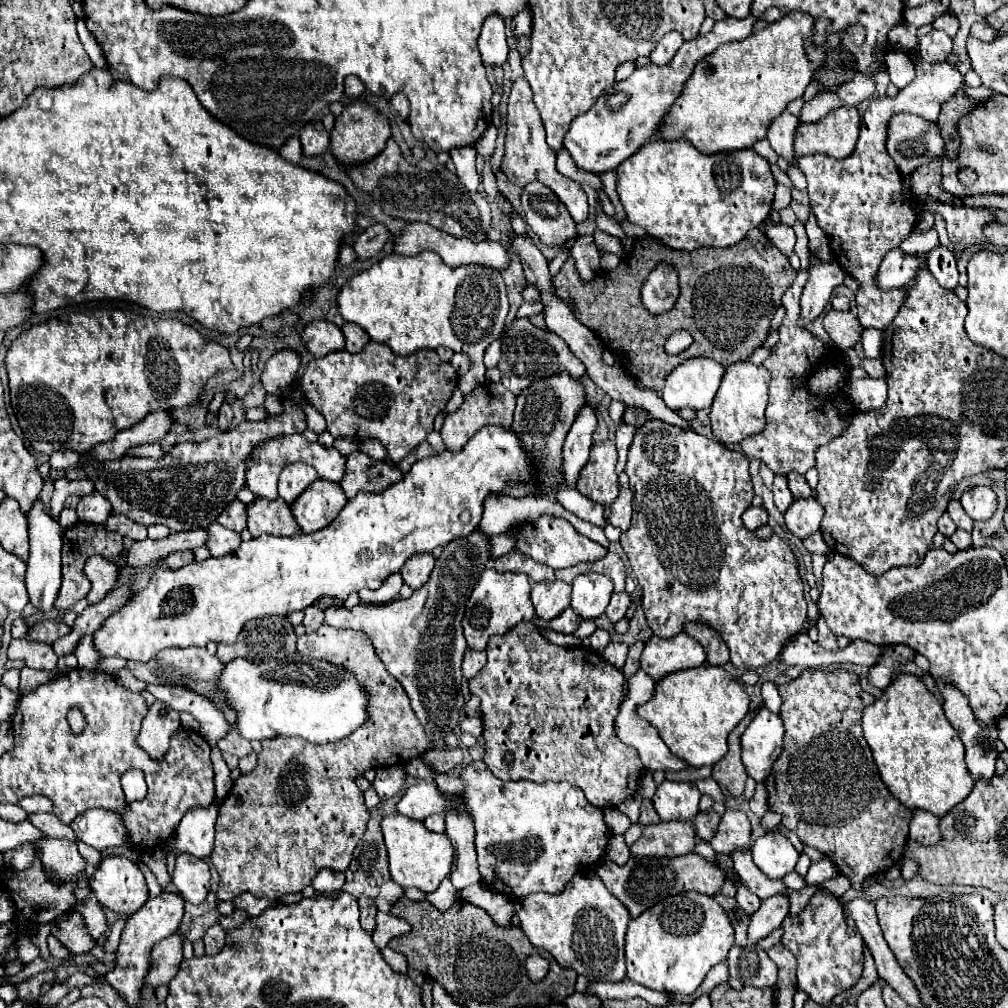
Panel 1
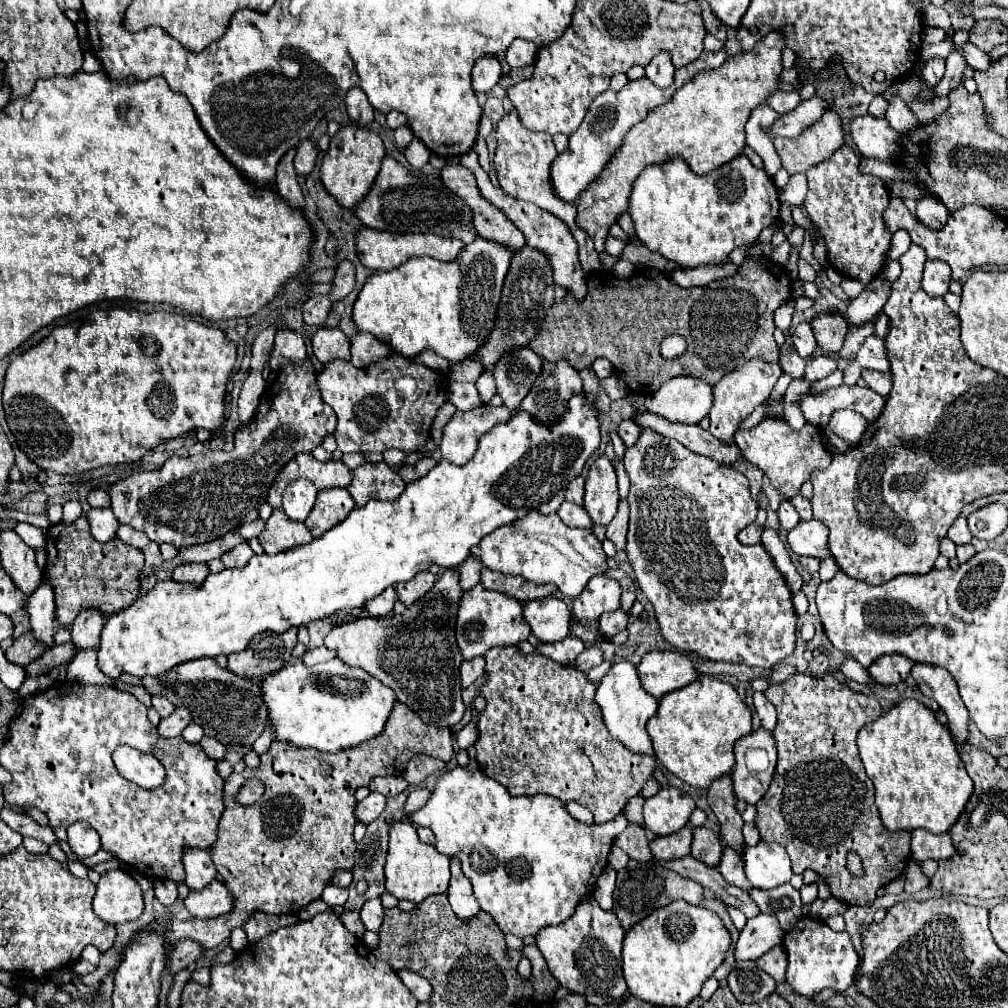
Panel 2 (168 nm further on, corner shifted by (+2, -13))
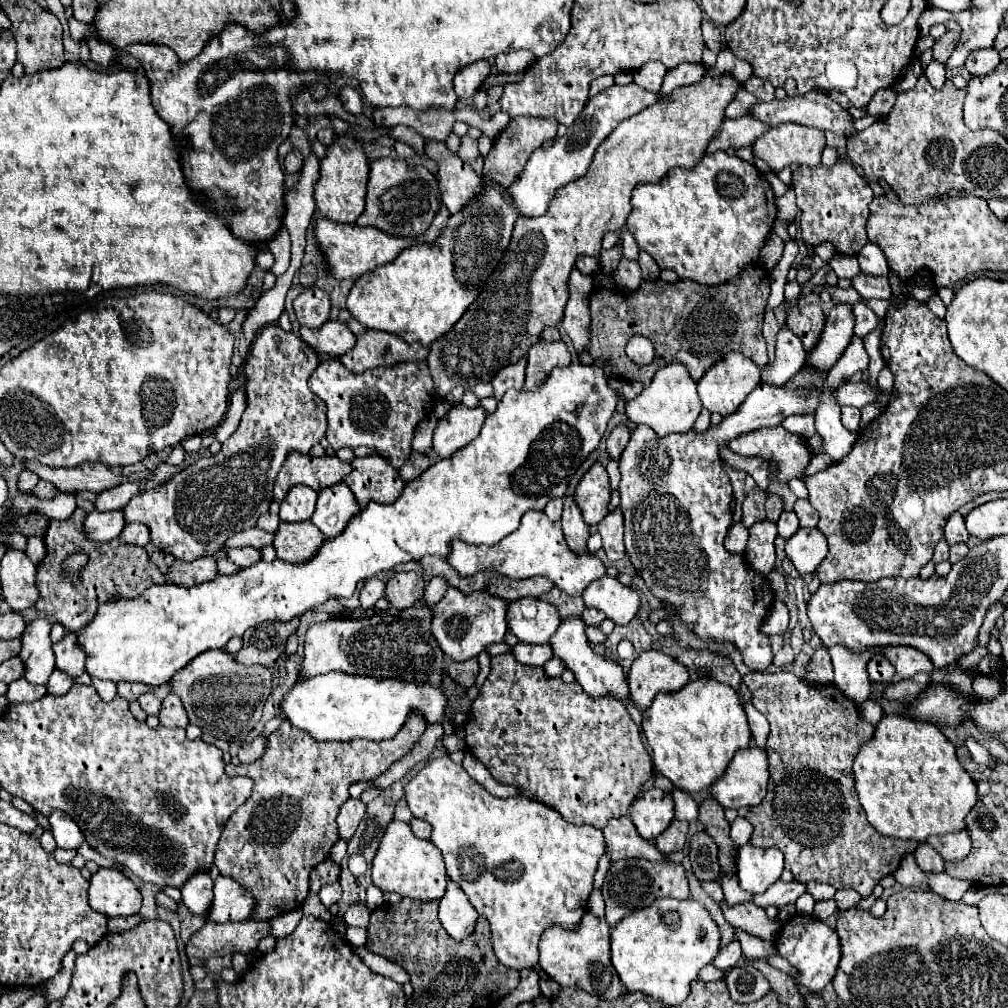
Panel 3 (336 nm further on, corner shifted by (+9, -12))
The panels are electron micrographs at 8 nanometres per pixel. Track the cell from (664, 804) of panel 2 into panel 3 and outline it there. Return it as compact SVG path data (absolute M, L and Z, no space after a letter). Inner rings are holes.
M659 788L647 790L641 798L631 804L629 818L633 820L637 832L645 840L657 838L675 818L675 802L671 792Z

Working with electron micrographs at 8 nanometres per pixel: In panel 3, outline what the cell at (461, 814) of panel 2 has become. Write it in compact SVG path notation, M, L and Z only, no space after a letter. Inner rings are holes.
M443 756L443 758L435 758L431 760L423 770L419 770L411 780L409 784L405 786L405 798L407 798L407 804L413 812L415 818L421 818L425 822L431 824L431 842L443 852L443 860L445 860L445 868L447 868L447 876L451 880L455 880L463 892L469 896L471 904L475 906L475 910L485 916L491 924L491 934L493 934L493 950L495 950L495 956L499 958L501 964L509 966L509 968L531 968L533 964L537 964L537 942L539 942L539 936L541 932L547 928L547 926L553 926L553 924L559 924L567 930L571 928L577 928L581 916L587 912L587 898L589 898L589 892L593 890L593 876L595 876L595 870L597 870L597 862L601 858L601 854L605 854L605 840L603 840L603 832L597 830L597 828L591 828L591 826L575 826L575 824L569 824L567 820L563 820L563 816L559 816L559 812L555 812L553 808L541 804L541 802L535 802L535 800L529 800L529 798L523 798L523 796L517 796L517 798L495 798L491 796L483 786L479 786L461 766L453 764L449 760L449 756Z

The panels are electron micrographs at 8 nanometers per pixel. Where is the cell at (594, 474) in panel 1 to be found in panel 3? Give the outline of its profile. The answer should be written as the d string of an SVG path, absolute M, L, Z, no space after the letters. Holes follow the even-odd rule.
M595 462L585 472L585 476L581 478L575 490L575 502L587 524L599 524L603 520L603 516L607 514L609 494L611 494L611 486L605 466L601 462Z

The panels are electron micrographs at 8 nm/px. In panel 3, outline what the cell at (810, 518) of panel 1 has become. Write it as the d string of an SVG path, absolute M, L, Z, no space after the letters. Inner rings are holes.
M799 528L799 532L787 540L785 552L801 576L813 574L827 556L827 540L817 528Z

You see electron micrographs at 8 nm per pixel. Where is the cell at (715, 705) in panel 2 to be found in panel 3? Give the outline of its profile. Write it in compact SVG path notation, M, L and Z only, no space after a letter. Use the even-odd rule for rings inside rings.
M697 678L687 682L677 692L657 694L651 708L643 712L643 734L653 750L655 770L667 776L677 788L687 792L701 792L705 788L711 788L725 774L727 764L731 762L737 748L747 748L751 740L747 716L737 692L729 684L717 682L713 678Z

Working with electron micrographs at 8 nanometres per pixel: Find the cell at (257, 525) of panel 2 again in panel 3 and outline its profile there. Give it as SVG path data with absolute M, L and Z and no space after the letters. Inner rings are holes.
M263 514L263 516L259 516L259 520L257 520L257 526L259 528L265 528L267 532L275 532L277 530L277 526L279 526L279 516L273 516L273 514Z

